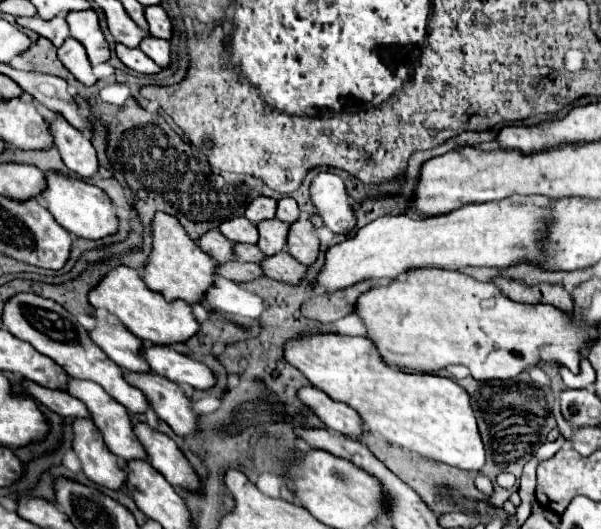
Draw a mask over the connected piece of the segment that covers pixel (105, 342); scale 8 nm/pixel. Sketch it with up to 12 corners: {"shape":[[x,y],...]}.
{"shape":[[96,316],[92,342],[120,368],[148,372],[142,340]]}

